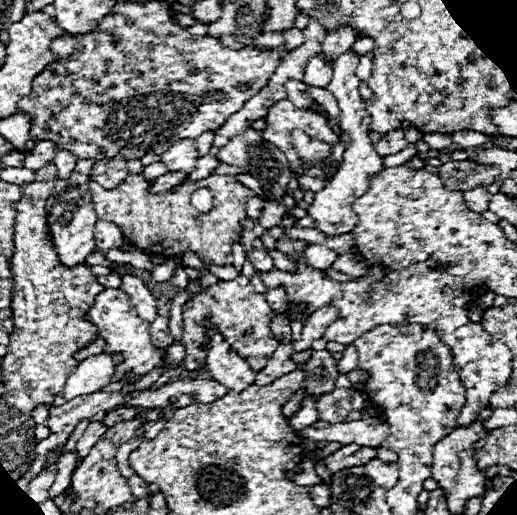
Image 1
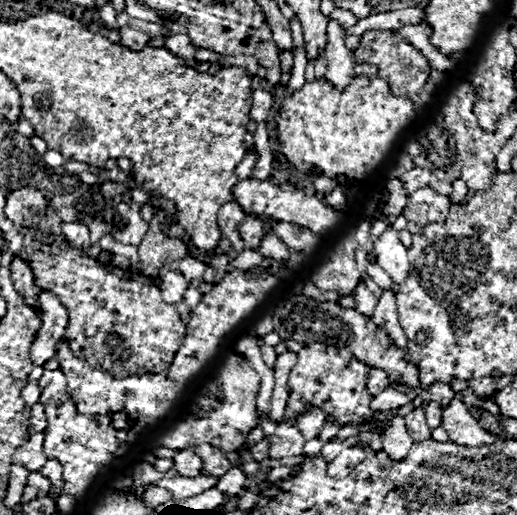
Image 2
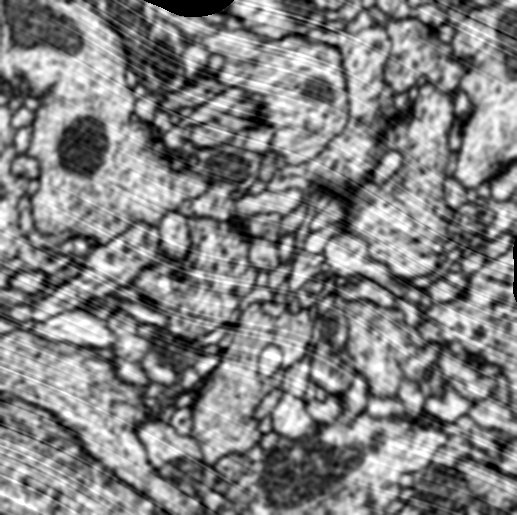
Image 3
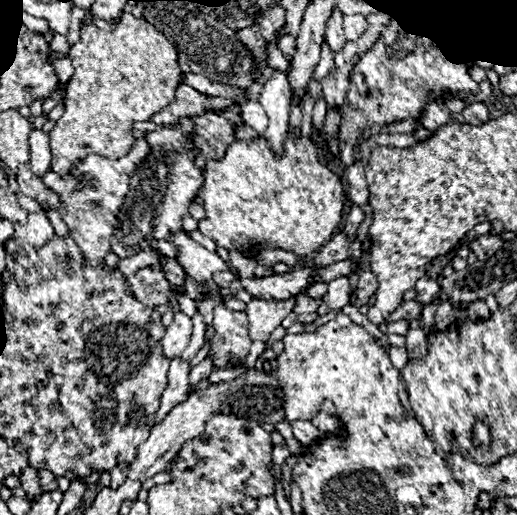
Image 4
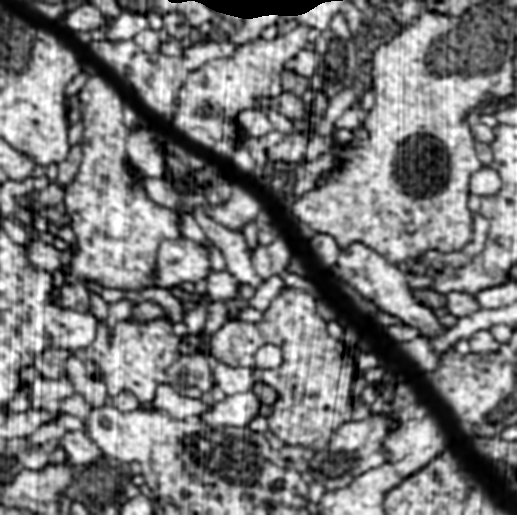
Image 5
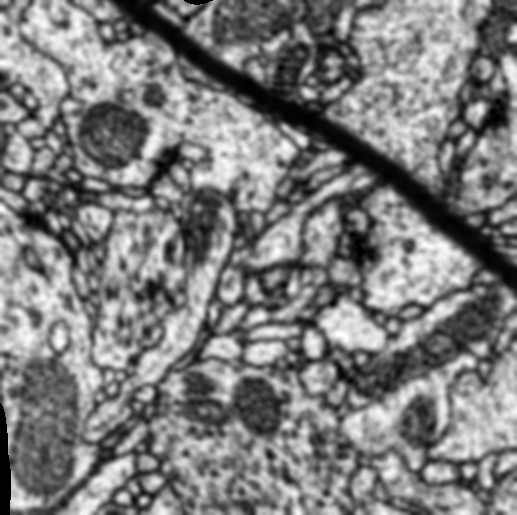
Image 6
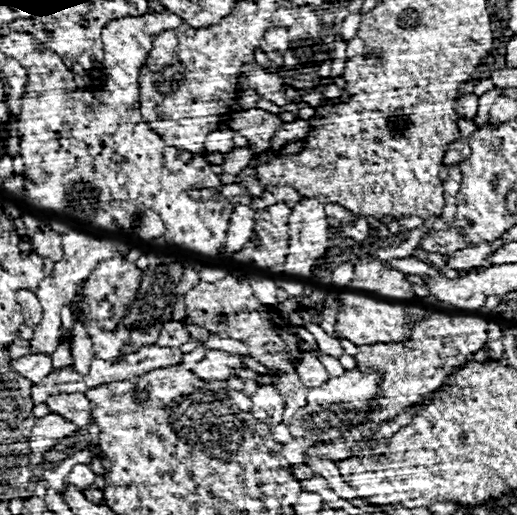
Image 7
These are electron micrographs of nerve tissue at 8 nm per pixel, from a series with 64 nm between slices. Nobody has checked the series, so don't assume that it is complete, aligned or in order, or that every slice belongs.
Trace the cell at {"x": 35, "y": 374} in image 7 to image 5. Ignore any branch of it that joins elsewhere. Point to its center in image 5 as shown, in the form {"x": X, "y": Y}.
{"x": 19, "y": 426}

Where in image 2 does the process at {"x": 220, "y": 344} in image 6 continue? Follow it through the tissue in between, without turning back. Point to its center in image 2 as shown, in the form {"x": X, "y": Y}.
{"x": 386, "y": 317}

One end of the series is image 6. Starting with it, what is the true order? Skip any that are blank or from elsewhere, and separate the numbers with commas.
6, 4, 2, 7, 1, 3, 5

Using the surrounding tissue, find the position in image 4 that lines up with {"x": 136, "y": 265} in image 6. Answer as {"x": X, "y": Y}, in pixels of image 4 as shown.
{"x": 234, "y": 468}

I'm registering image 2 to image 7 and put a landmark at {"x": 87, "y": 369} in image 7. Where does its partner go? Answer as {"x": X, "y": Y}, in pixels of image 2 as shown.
{"x": 401, "y": 396}

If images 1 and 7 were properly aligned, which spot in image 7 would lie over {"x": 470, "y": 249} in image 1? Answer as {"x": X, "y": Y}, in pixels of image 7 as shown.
{"x": 57, "y": 138}

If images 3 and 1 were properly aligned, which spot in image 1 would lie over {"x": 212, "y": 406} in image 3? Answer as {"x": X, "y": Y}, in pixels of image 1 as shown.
{"x": 139, "y": 225}

